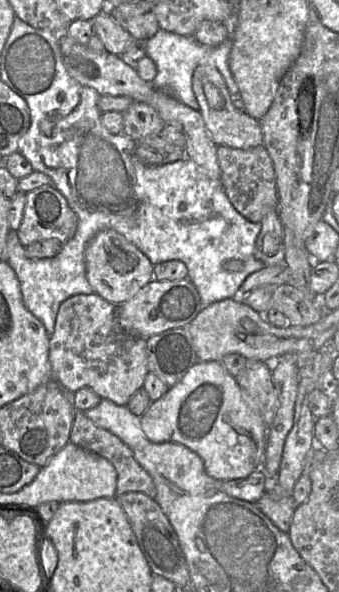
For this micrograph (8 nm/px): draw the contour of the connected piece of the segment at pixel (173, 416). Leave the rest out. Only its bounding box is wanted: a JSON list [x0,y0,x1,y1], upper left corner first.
[140,361,269,480]

